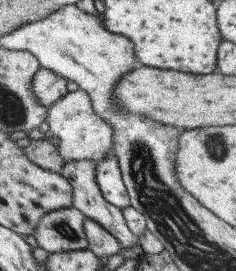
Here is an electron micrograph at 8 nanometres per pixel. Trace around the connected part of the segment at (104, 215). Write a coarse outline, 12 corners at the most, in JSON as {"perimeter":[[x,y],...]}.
{"perimeter":[[91,159],[64,162],[72,207],[127,250],[138,236],[122,211],[106,203],[95,184]]}

